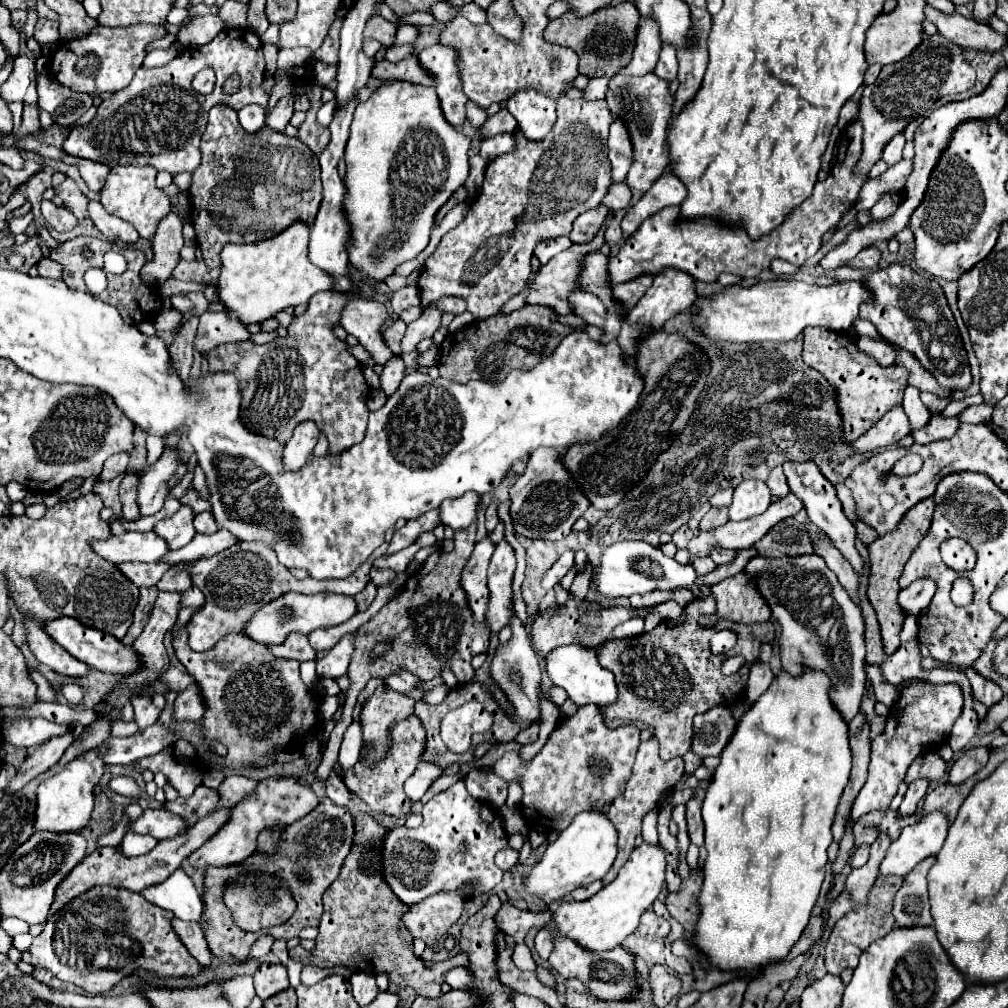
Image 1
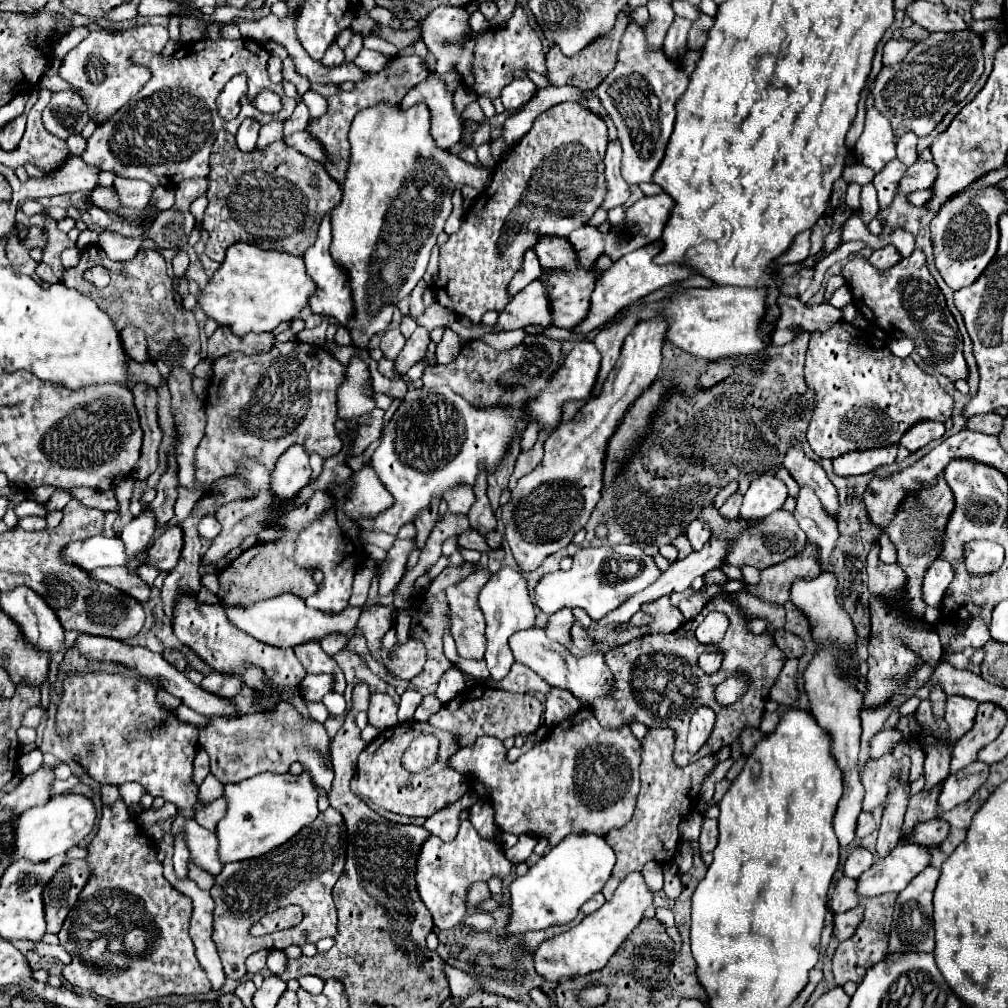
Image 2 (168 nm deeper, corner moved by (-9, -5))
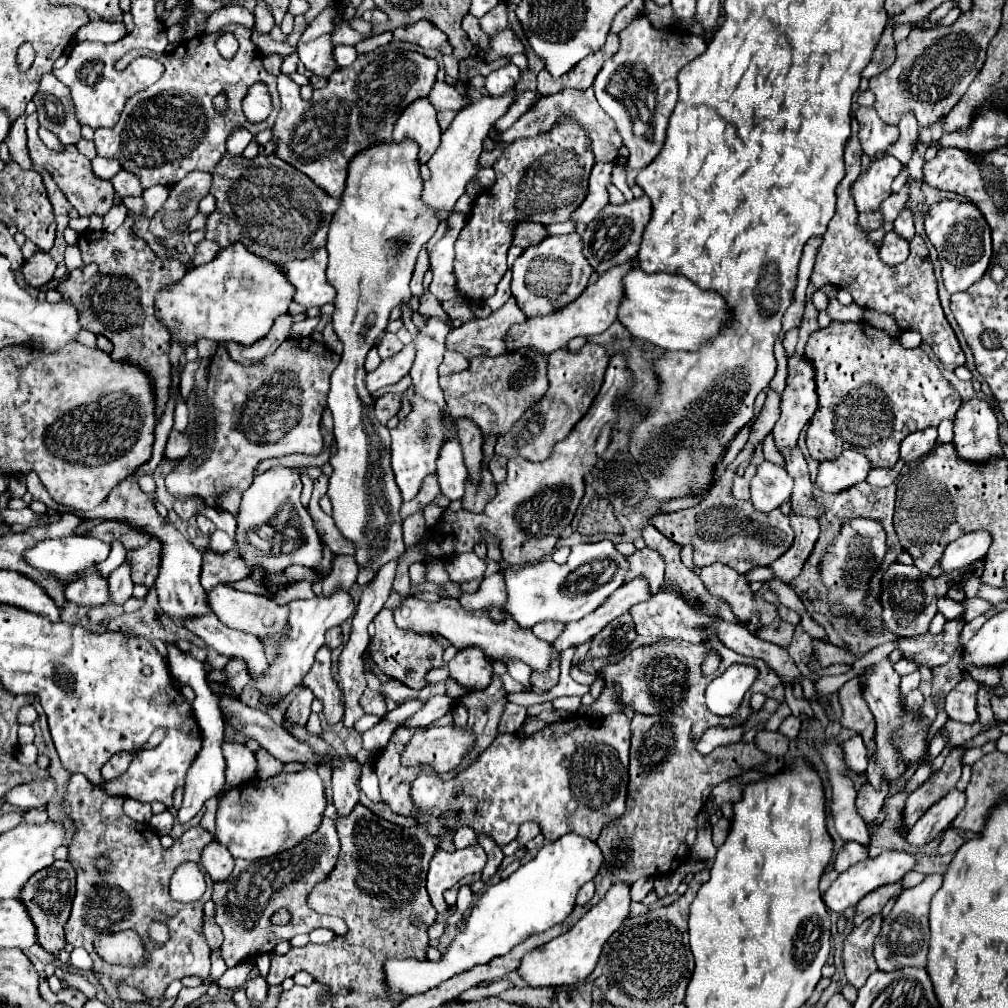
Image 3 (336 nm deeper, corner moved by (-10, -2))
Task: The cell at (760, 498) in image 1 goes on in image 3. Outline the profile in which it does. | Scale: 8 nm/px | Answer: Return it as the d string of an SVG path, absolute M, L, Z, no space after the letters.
M766 461L758 465L758 471L750 481L750 493L752 493L750 501L754 509L768 513L772 509L778 509L784 501L790 499L792 481L786 469Z

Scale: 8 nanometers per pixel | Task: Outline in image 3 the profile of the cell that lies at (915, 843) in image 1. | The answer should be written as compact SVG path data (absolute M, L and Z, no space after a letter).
M884 851L880 853L878 857L874 859L864 859L860 861L858 865L852 865L848 871L844 871L834 883L832 887L822 895L824 903L828 909L836 911L836 913L842 913L844 909L848 907L854 907L862 897L866 897L870 891L878 889L878 887L884 887L884 885L890 885L890 883L898 883L904 879L906 873L910 873L916 865L916 857L912 853L906 853L906 851Z

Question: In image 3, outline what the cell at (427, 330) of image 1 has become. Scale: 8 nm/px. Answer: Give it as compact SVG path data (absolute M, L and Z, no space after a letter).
M414 343L406 345L400 353L392 355L390 359L382 361L378 365L378 369L370 371L368 377L366 377L366 385L368 385L368 391L374 393L386 385L394 385L398 383L408 371L410 371L410 365L414 363Z

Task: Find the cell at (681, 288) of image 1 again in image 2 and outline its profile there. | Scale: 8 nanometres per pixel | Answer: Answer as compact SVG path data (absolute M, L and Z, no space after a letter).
M655 316L637 324L625 338L621 356L615 368L609 372L603 390L597 398L589 400L577 416L561 424L545 442L545 456L533 472L519 478L511 490L511 500L501 506L501 520L505 534L497 530L477 528L489 548L501 548L507 540L515 562L521 572L531 572L543 564L543 560L563 550L573 536L587 524L603 488L603 460L607 442L621 424L627 408L657 380L661 366L661 346L665 342L665 320Z

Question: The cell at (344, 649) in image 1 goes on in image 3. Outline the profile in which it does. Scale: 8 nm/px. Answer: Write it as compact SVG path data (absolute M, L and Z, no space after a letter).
M304 685L298 687L298 691L292 695L292 701L286 709L286 717L304 725L308 721L308 715L310 715L310 705L314 701L314 693L310 693L310 689L304 689Z

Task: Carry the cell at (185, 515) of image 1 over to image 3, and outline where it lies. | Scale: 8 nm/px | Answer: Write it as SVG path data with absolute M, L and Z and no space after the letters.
M150 539L150 543L142 549L128 553L130 561L134 561L132 581L142 583L146 587L154 587L154 581L158 579L160 559L162 559L162 543L158 539Z

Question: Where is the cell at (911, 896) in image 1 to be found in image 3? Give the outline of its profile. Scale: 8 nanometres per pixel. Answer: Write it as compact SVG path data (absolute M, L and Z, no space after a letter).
M932 873L932 875L926 875L920 885L906 889L898 897L894 909L882 921L882 931L874 943L874 957L876 957L878 969L896 971L896 969L902 969L906 965L912 965L912 967L924 967L926 965L928 937L930 937L928 909L930 909L932 895L940 889L940 885L942 885L942 875Z

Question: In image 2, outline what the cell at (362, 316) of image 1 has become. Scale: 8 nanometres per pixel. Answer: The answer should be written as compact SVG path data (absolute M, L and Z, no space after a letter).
M327 214L325 220L321 222L321 226L319 226L319 236L317 236L315 244L303 254L307 274L317 286L315 294L309 296L309 306L311 306L313 314L333 316L341 324L345 324L345 320L349 318L349 312L353 312L351 300L349 300L349 286L347 286L347 280L345 280L345 272L341 272L341 268L337 268L337 264L333 264L333 258L329 256L329 240L331 240L331 222L329 222L329 214Z

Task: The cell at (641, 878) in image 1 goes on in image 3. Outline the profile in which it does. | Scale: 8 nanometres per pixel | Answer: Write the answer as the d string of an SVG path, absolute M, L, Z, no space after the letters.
M614 885L606 893L606 897L592 907L570 931L564 935L552 939L550 943L544 943L524 955L518 971L520 975L532 985L532 987L564 987L574 985L580 981L586 981L588 975L594 971L596 961L602 953L604 943L608 937L624 923L624 919L630 915L630 885Z

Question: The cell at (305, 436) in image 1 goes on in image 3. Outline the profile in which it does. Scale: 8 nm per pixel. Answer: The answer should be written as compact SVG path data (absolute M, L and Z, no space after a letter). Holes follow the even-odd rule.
M272 467L266 473L258 475L254 483L244 491L240 511L238 511L238 543L242 547L242 557L246 559L248 569L260 567L268 575L282 573L290 565L304 565L310 569L318 569L322 559L320 537L314 531L312 517L300 503L302 481L300 475L292 467ZM262 527L262 541L270 543L270 549L256 547L248 535Z

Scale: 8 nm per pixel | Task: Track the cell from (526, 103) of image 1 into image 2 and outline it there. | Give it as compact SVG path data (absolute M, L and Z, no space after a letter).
M517 76L501 90L501 102L507 110L517 110L533 98L535 90L535 84L527 76Z

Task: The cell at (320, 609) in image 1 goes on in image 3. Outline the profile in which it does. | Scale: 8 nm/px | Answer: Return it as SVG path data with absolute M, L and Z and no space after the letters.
M216 585L212 591L208 591L208 603L212 607L212 611L216 613L216 617L228 625L230 629L238 629L244 633L250 633L258 639L268 639L272 635L284 635L286 627L288 627L288 605L278 605L274 601L270 601L264 595L256 595L256 593L240 593L234 591L226 585Z

